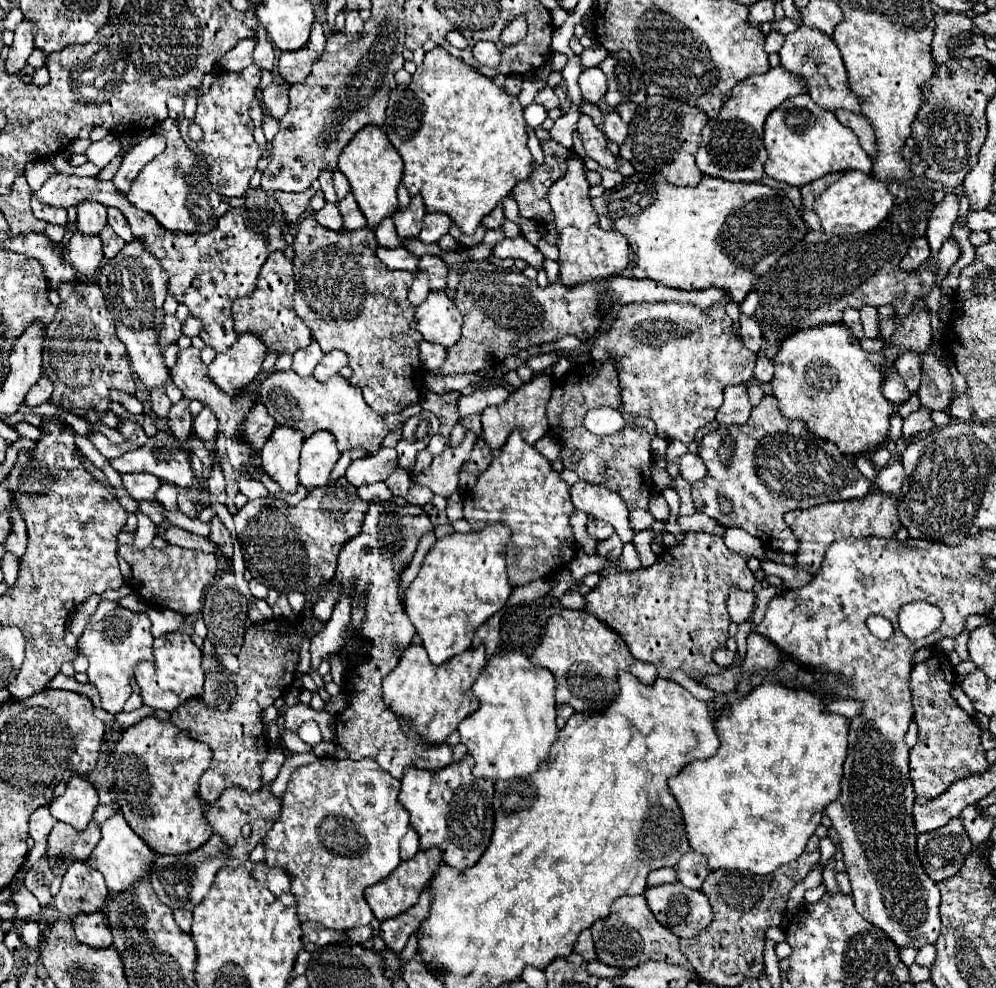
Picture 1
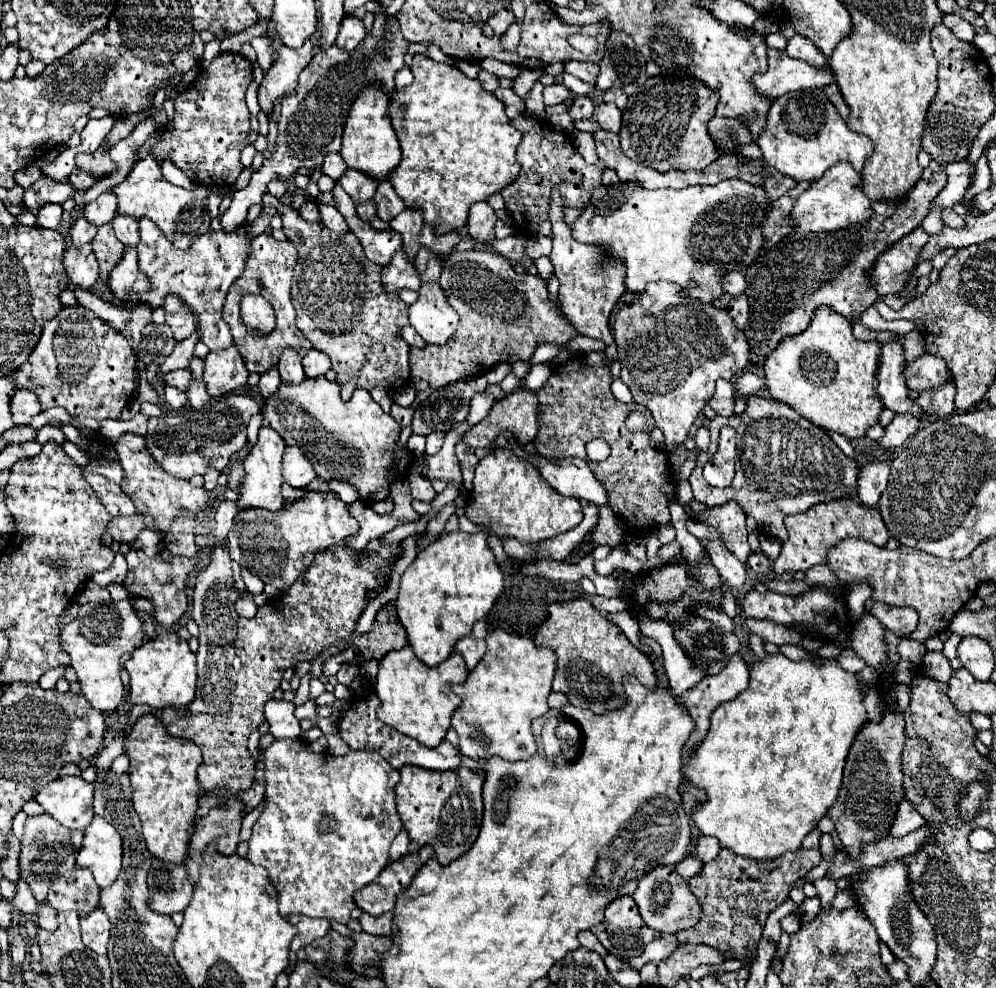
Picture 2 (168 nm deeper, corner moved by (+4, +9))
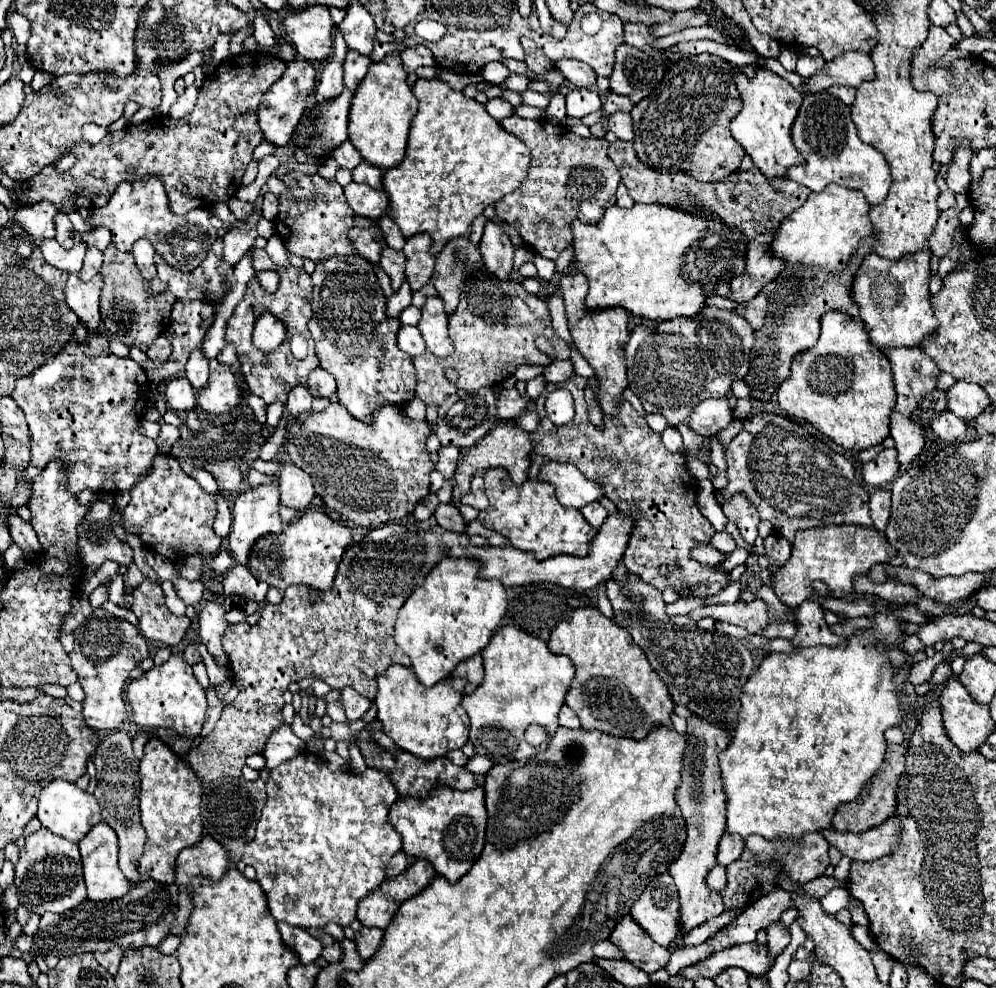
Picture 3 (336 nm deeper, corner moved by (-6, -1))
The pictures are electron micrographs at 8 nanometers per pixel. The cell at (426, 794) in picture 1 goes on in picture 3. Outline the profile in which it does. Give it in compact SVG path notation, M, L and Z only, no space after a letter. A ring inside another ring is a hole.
M481 786L473 790L439 788L427 800L403 798L397 800L389 810L389 824L403 836L403 852L409 862L419 858L429 860L439 876L449 882L457 882L465 876L475 860L481 856L485 838L485 792Z

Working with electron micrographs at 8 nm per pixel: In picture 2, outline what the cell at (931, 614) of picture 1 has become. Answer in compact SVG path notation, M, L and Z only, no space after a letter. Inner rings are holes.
M867 600L865 610L869 610L885 628L897 632L899 636L911 634L918 624L918 613L915 609L903 606L887 606L881 602Z

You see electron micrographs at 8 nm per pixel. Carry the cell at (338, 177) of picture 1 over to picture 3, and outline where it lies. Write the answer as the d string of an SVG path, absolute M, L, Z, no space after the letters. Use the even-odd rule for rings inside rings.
M345 140L341 146L337 146L337 152L333 152L333 158L341 168L347 168L347 170L353 170L361 162L361 154L357 152L357 148L353 148L351 140Z

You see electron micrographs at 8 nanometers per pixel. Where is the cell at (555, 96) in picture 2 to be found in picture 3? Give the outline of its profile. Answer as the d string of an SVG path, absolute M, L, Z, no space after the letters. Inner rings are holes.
M575 88L567 92L567 114L583 118L595 110L601 110L601 96L591 88Z

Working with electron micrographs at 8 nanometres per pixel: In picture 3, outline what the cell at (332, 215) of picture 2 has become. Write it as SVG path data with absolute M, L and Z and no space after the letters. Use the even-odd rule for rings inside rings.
M377 224L369 226L369 228L351 228L349 230L349 240L353 242L353 246L359 250L359 254L365 260L369 260L373 264L379 264L381 248L385 246L385 238L383 238L383 232Z

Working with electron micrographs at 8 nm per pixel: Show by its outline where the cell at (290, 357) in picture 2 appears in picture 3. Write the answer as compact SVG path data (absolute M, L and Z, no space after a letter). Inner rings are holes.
M295 386L291 392L289 392L289 398L287 398L287 412L291 416L299 416L301 412L309 410L311 408L311 402L313 402L313 396L311 392L305 388L305 386Z

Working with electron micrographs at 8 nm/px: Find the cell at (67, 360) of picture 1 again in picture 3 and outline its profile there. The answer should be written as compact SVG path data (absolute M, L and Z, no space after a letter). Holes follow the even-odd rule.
M99 332L89 335L81 352L77 352L77 344L65 344L55 360L39 366L25 378L19 378L11 394L17 406L25 412L31 430L31 462L23 470L23 476L33 480L51 460L59 460L65 464L71 494L79 494L85 488L91 488L95 492L131 490L135 488L137 480L147 476L153 466L153 456L157 454L155 442L145 438L137 430L147 406L147 376L143 368L131 358L117 358L110 350L108 338L97 333Z

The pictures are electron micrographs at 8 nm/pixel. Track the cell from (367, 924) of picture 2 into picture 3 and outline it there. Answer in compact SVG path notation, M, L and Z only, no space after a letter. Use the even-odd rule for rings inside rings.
M361 928L357 934L355 934L355 946L357 946L357 952L359 952L359 956L363 958L363 960L369 960L375 952L377 952L377 948L379 948L379 944L381 944L381 938L383 938L383 930L379 930L379 928Z

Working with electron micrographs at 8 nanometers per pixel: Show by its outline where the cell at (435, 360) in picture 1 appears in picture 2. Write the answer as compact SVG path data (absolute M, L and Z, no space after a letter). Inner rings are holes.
M405 326L405 328L401 330L401 336L403 336L405 342L407 342L409 346L413 346L413 348L423 348L423 346L427 346L425 340L423 340L411 326Z

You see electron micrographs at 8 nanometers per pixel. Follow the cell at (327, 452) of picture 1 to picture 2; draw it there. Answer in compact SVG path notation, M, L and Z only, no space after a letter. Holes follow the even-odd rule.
M287 446L283 456L283 480L293 488L303 488L315 478L315 470L309 458L297 446Z

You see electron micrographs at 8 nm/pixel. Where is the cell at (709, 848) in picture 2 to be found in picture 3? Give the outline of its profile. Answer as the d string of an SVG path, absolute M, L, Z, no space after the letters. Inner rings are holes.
M723 834L719 842L719 850L717 850L717 862L723 866L729 866L733 860L741 856L743 848L745 848L745 840L741 840L741 836Z

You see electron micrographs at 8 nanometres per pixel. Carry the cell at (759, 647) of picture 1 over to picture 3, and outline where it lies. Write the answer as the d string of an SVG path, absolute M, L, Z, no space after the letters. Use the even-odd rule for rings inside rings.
M691 716L687 720L687 736L689 740L687 740L687 750L685 750L683 770L681 770L683 778L675 792L675 802L681 808L681 814L685 818L687 838L685 838L681 856L669 866L669 874L673 876L673 882L679 890L681 936L677 936L673 944L669 944L669 950L677 948L689 930L693 930L695 926L703 924L713 916L719 916L725 910L725 906L721 904L721 894L717 890L711 890L705 884L705 876L717 864L715 860L717 844L725 834L725 788L721 784L721 770L719 770L717 756L729 746L729 736L723 726L709 724L699 716ZM689 746L697 746L701 754L693 756L693 752L689 752Z

